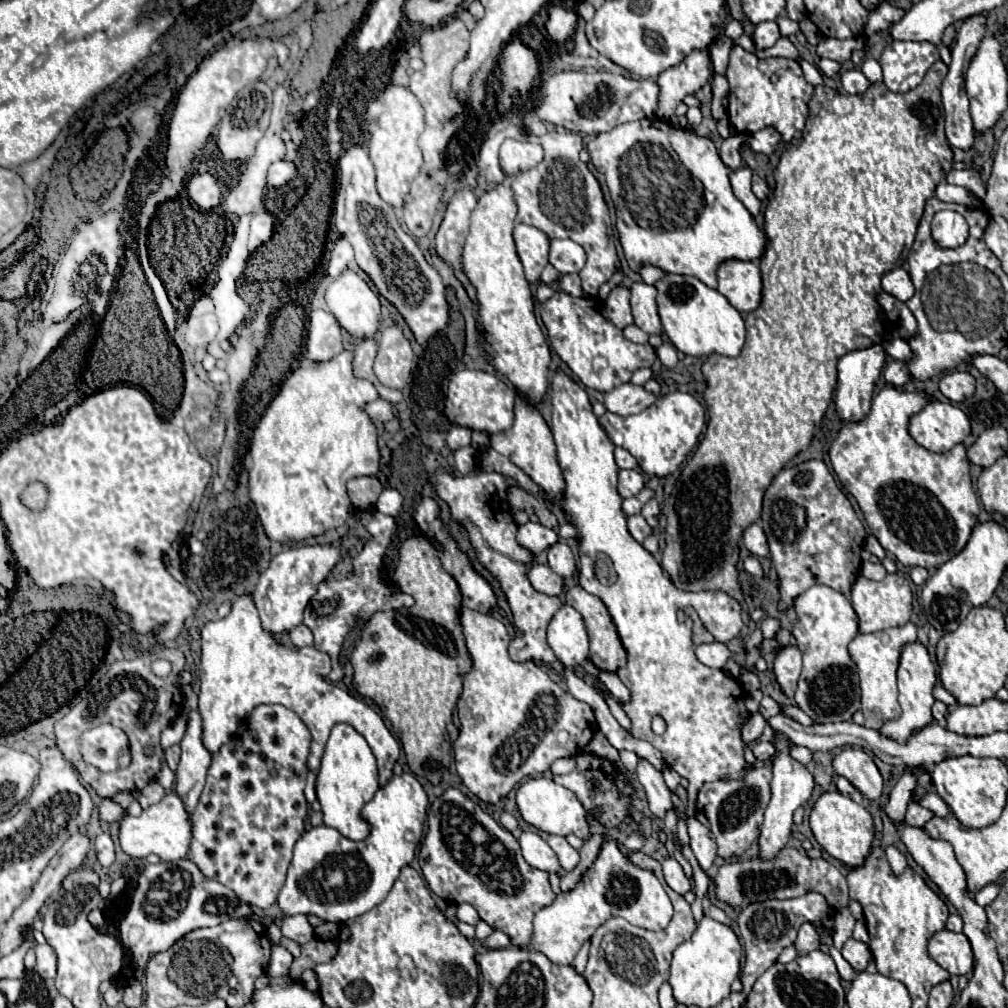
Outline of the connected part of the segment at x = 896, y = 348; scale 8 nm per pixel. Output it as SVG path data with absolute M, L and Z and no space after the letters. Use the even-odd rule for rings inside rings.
M895 339L895 341L887 343L887 353L889 353L889 357L899 359L899 361L913 359L913 351L905 339Z

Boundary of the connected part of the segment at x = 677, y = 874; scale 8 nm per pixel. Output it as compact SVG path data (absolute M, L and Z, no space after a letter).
M669 857L669 859L663 861L663 873L665 873L667 885L669 885L675 893L681 893L681 895L683 895L683 893L687 893L687 891L693 889L691 879L683 873L683 867L681 867L673 857Z

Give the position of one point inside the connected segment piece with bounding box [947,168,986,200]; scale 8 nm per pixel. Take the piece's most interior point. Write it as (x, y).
(970, 179)

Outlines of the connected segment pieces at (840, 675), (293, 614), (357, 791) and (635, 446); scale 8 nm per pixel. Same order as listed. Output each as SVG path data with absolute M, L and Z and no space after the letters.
M813 585L809 591L797 595L793 607L797 613L793 637L803 653L803 673L795 693L797 707L803 709L815 723L851 721L853 713L861 707L857 667L853 667L847 653L847 645L859 633L857 613L843 593L827 585Z
M313 545L313 547L291 547L275 555L269 567L257 579L251 599L261 615L261 625L273 635L283 635L303 623L303 611L309 599L315 595L317 585L329 575L329 571L339 561L339 549L333 545Z
M339 723L337 727L333 727L329 735L315 785L325 825L337 829L343 837L351 841L365 839L371 831L371 825L361 819L361 809L365 803L373 799L377 787L379 787L379 775L373 751L369 751L369 745L361 735L357 735L357 731L353 731L353 727Z
M673 391L673 393L657 397L657 403L653 403L653 407L647 407L645 411L637 415L621 417L607 411L605 415L599 417L599 421L605 427L611 441L617 447L631 451L631 455L637 459L639 467L645 473L665 477L677 471L679 465L689 455L689 451L697 445L699 435L705 427L705 409L695 397Z

